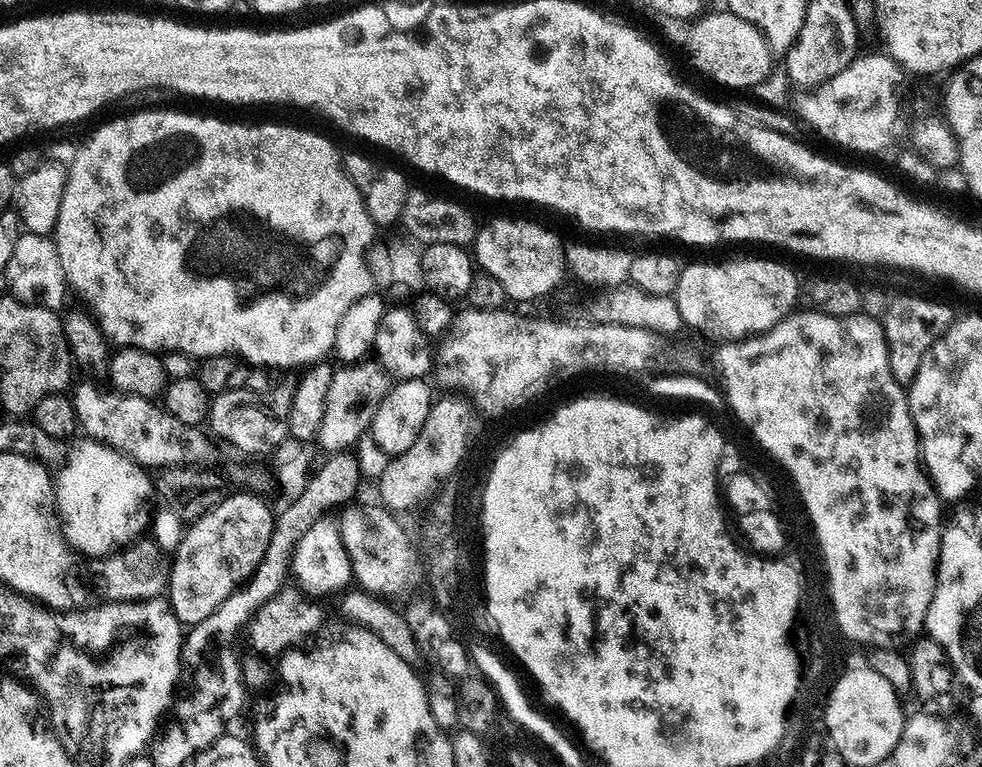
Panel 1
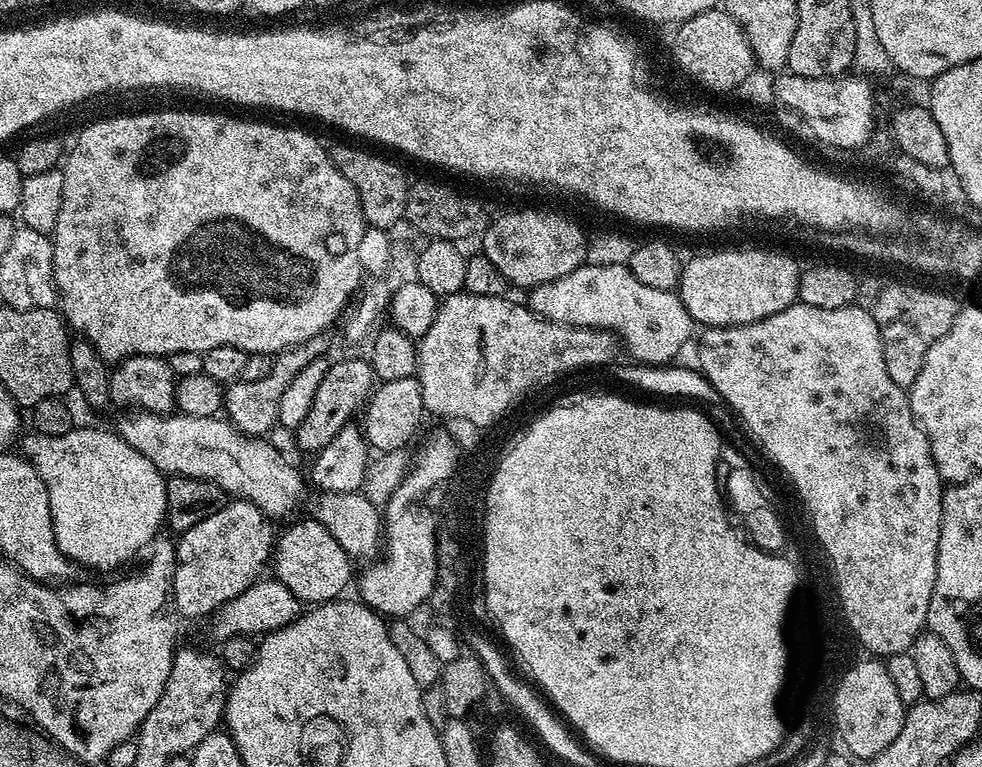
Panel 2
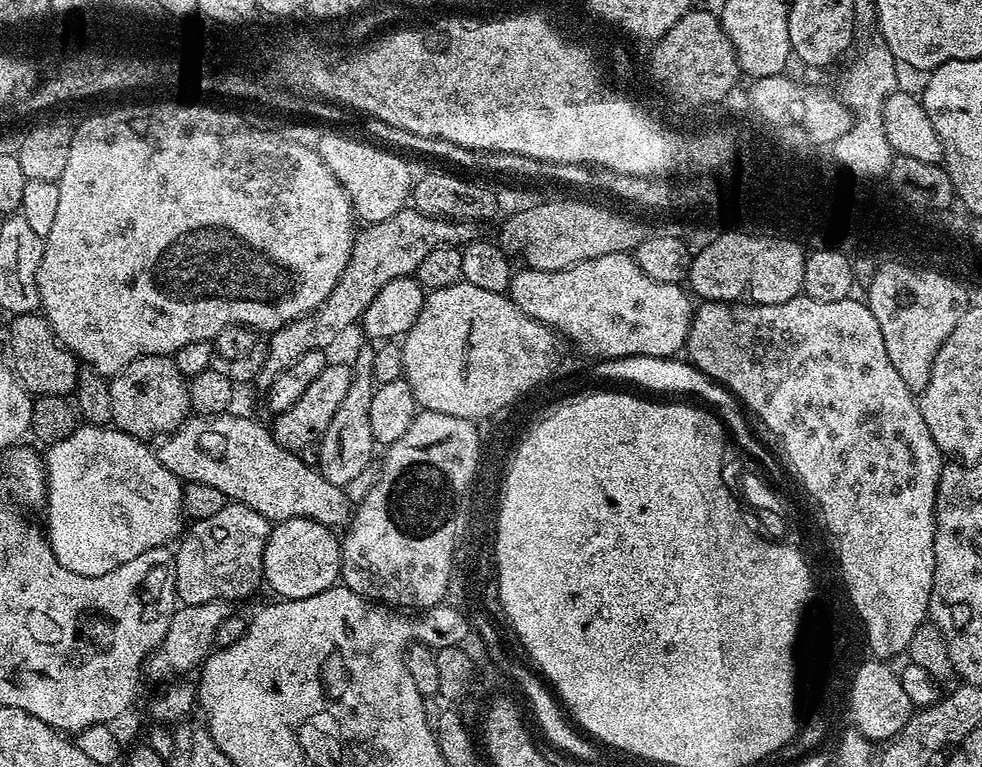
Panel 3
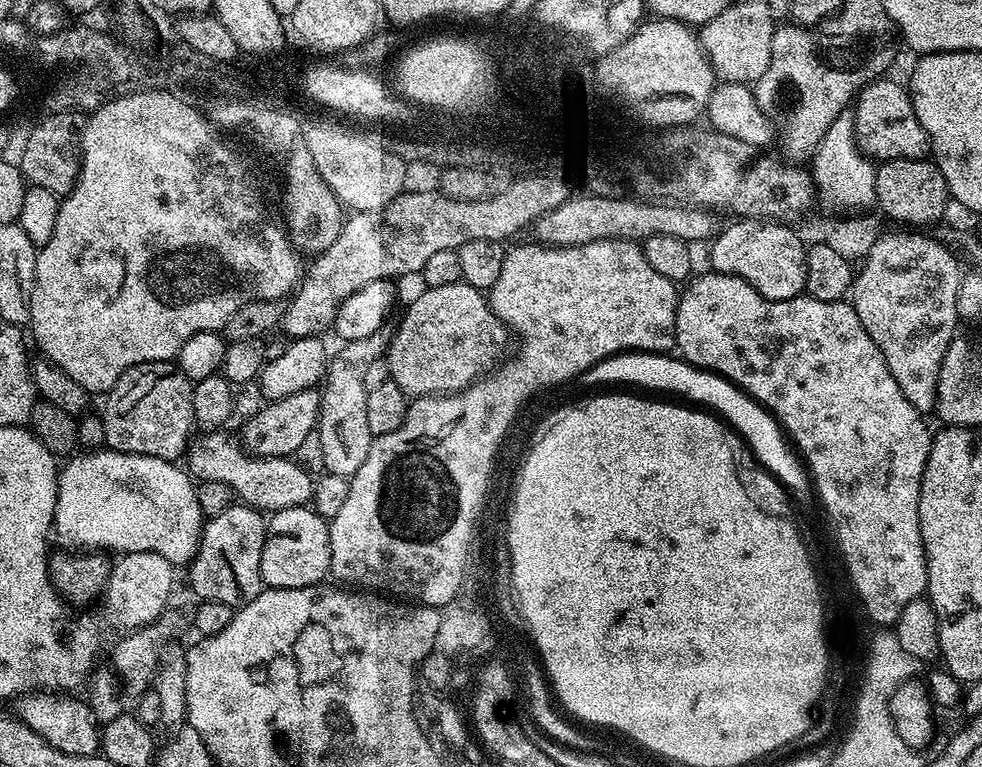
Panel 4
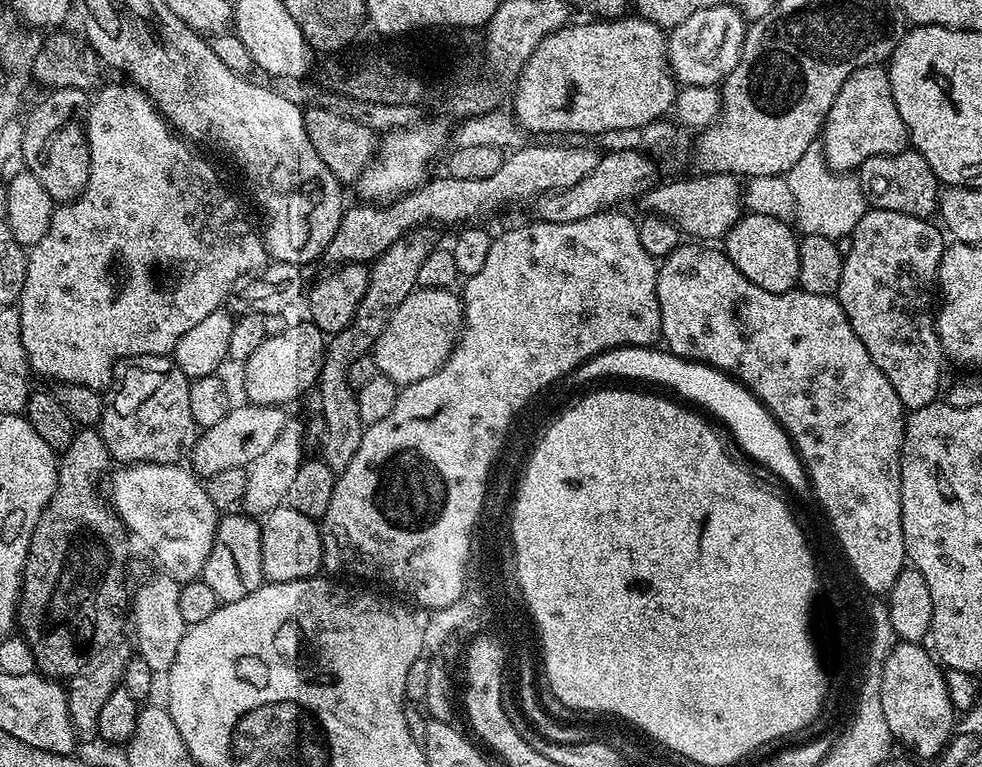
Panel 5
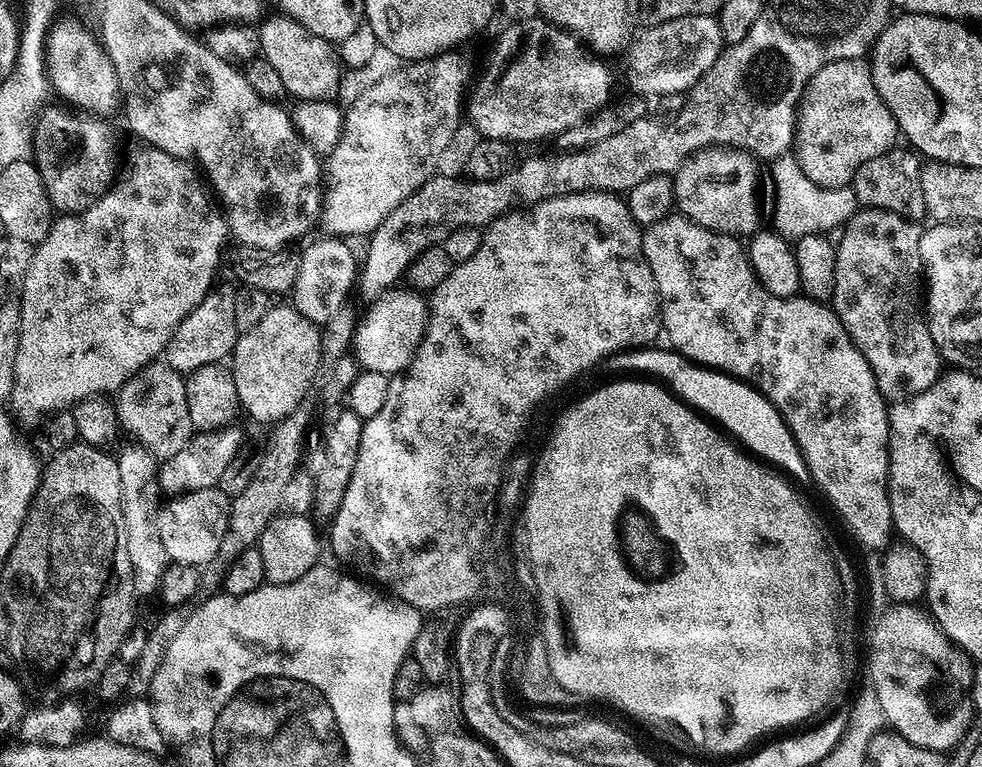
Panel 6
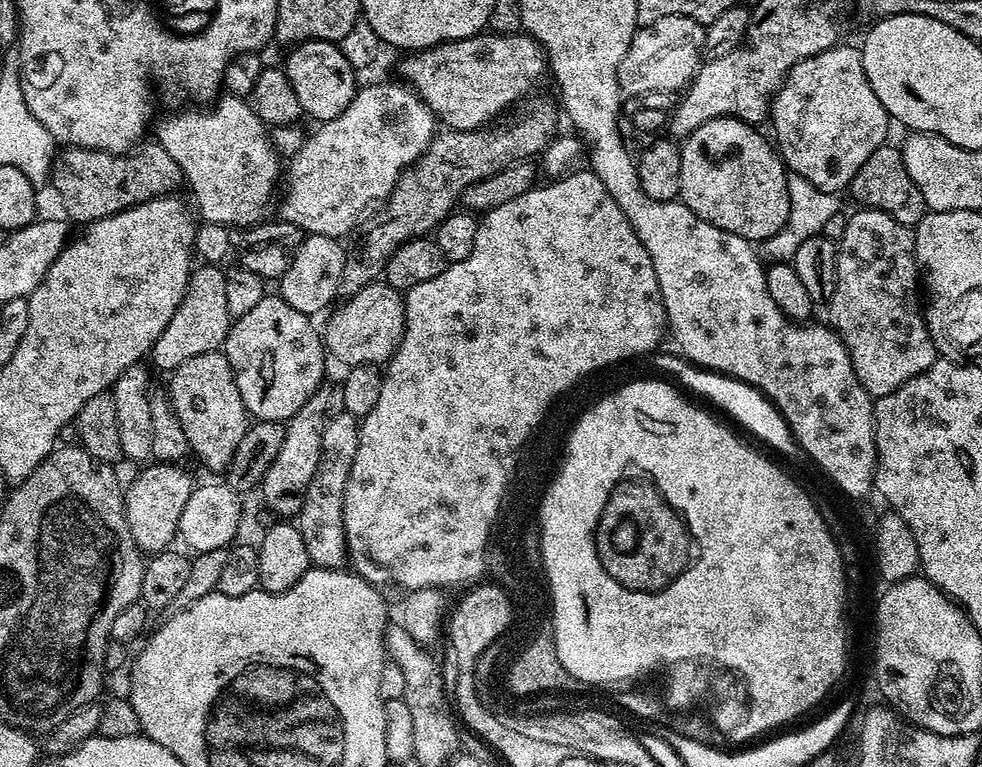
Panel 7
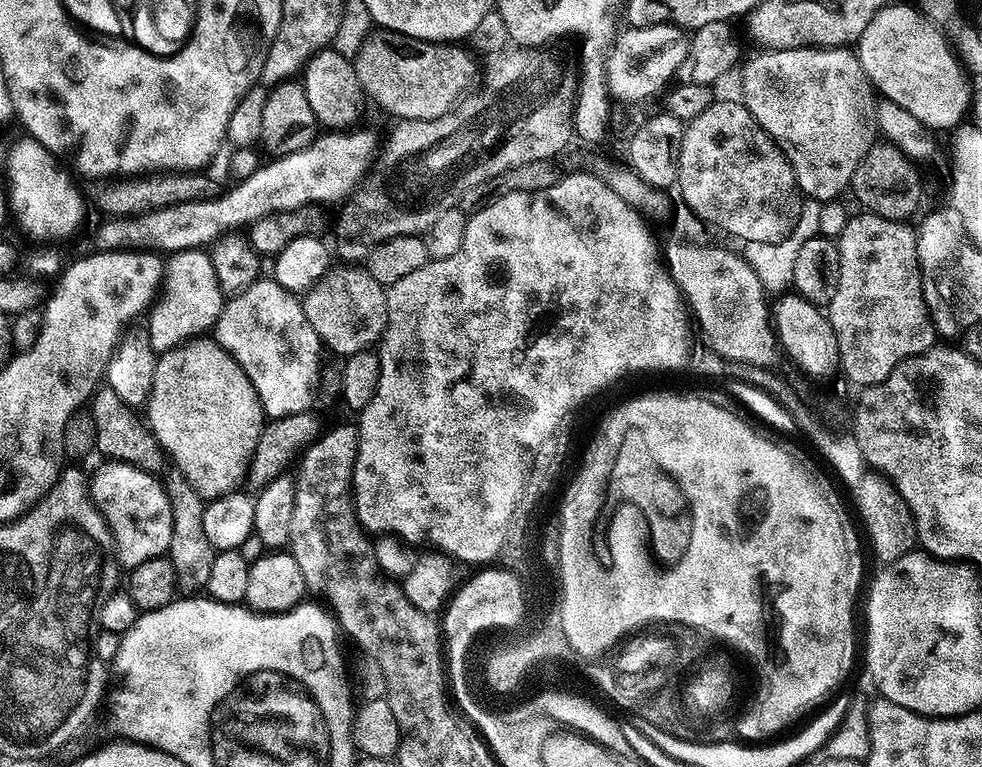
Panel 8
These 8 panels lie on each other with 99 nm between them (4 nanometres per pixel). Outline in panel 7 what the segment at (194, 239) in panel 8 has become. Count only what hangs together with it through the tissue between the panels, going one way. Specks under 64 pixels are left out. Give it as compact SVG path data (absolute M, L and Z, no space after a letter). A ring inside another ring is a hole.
M396 80L382 82L380 84L370 84L366 87L363 85L360 89L357 89L355 97L351 100L346 110L338 116L338 118L323 121L317 127L319 128L318 130L314 131L313 134L311 132L307 135L307 138L300 150L298 150L288 162L288 164L290 164L289 170L288 167L286 170L286 180L288 176L288 190L284 196L281 206L280 203L278 206L278 214L282 220L288 221L292 225L297 225L305 233L311 235L335 236L337 238L342 238L344 237L344 234L348 233L359 222L360 218L367 212L373 202L377 202L378 204L388 198L398 177L400 177L404 169L415 164L417 158L420 157L425 149L428 148L428 144L436 132L435 115L428 107L425 106L423 100L420 99L419 96L412 100L412 104L408 104L408 108L400 108L400 104L396 104L396 96L392 96L392 92L404 92L404 96L408 96L408 100L412 100L412 97L416 95L416 93L412 91L411 87L408 87L406 84Z

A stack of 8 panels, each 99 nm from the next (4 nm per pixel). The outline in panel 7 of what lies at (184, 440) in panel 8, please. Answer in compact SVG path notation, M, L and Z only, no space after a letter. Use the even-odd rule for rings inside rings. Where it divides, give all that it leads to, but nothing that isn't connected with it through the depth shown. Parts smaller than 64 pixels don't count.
M220 350L198 354L198 358L182 362L171 376L167 395L178 422L182 422L182 430L186 430L189 449L193 453L196 451L197 458L210 471L223 473L232 461L234 450L238 450L238 442L242 442L250 427L250 417L244 408L242 394L238 394L230 362Z

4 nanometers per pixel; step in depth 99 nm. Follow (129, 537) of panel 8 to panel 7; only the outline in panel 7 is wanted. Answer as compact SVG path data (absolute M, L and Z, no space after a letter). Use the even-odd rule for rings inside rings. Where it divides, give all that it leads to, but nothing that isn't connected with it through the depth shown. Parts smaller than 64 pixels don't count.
M152 462L144 474L124 492L124 515L122 520L129 524L130 534L141 553L155 554L165 551L173 539L177 539L180 519L186 502L194 487L192 476L180 469L176 462Z

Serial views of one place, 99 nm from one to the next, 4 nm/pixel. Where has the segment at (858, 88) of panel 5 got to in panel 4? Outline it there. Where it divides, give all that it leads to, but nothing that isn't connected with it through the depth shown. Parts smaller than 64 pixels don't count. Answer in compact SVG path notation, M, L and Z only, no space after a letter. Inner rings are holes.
M881 78L864 85L854 100L856 144L865 156L876 162L886 160L923 160L929 155L930 145L926 130L914 114L909 89L896 80Z

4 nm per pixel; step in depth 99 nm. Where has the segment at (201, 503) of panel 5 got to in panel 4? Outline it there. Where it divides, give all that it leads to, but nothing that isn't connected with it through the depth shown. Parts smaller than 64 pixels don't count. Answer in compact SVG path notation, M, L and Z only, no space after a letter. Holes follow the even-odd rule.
M84 450L68 462L65 468L63 465L59 469L56 486L54 536L60 539L61 549L107 550L115 554L153 552L174 566L184 566L191 561L200 545L200 529L206 517L200 513L193 477L179 463L111 450Z

